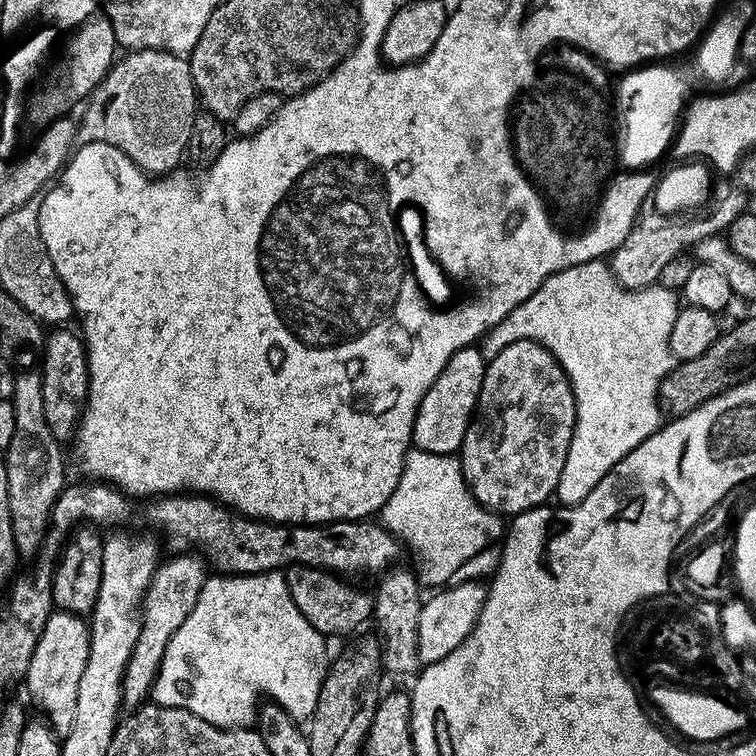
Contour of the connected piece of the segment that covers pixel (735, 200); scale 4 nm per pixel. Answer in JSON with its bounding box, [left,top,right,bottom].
[610,188,749,289]

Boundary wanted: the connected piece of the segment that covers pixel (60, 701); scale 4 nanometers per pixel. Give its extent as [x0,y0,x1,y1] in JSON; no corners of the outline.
[26,610,89,734]

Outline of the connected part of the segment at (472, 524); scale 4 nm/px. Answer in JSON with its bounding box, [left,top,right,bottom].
[380,448,506,588]

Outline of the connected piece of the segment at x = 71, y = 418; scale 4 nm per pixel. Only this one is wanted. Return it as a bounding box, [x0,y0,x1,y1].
[41,326,88,442]

